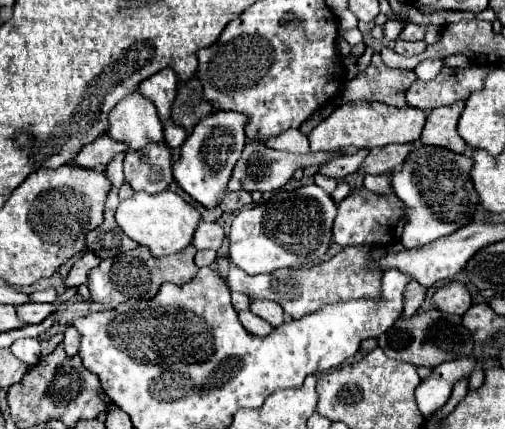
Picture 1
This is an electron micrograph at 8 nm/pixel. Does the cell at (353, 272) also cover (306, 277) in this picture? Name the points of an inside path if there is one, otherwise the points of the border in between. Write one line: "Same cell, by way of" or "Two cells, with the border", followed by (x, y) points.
Same cell, by way of (330, 284)

